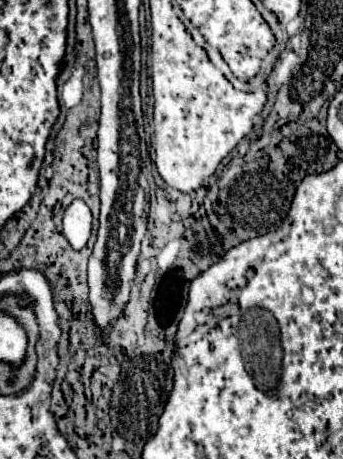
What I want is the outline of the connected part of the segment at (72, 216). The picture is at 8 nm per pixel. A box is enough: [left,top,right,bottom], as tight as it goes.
[62,200,92,250]

